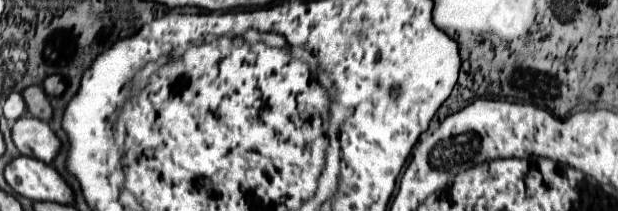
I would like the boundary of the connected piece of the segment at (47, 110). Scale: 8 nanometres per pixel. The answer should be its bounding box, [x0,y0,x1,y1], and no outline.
[23,85,53,121]

